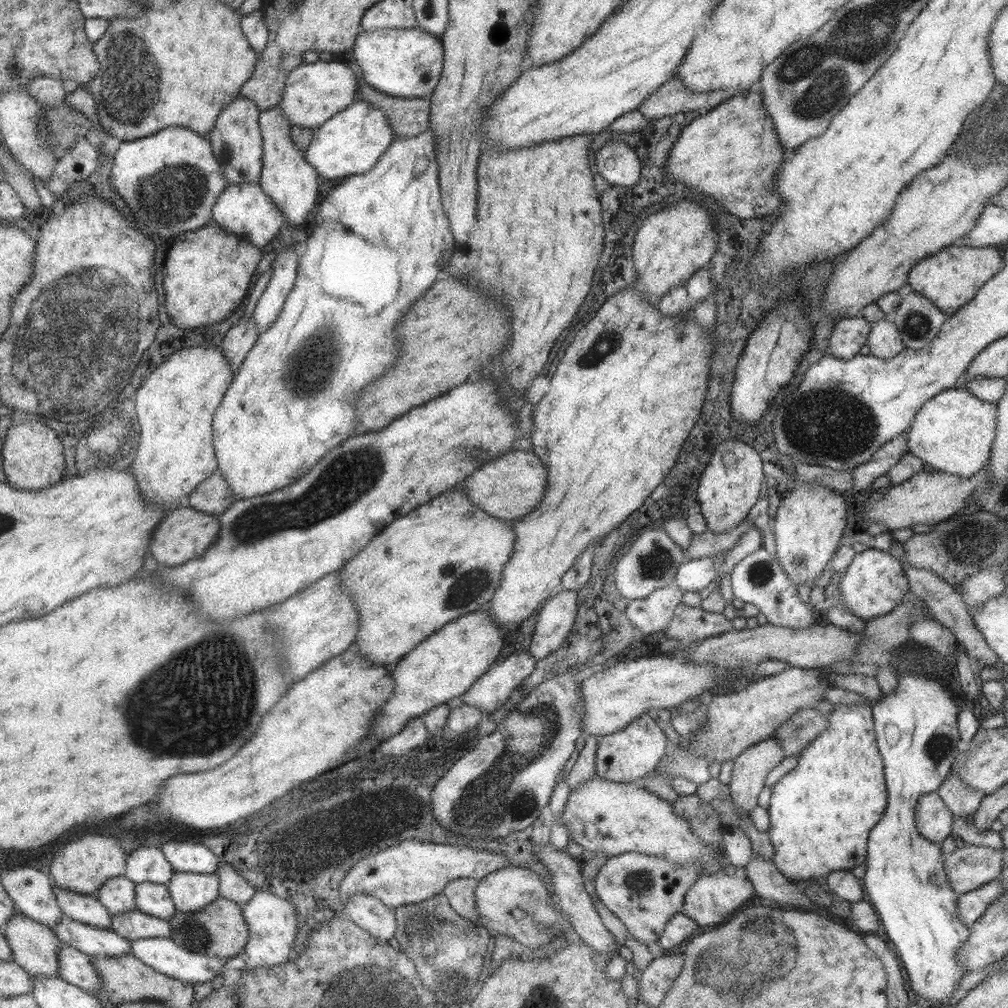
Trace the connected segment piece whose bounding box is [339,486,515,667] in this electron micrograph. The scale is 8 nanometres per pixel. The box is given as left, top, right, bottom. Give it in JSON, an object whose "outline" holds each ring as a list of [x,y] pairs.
{"outline":[[[458,486],[446,490],[445,493],[439,493],[433,500],[427,501],[425,505],[412,509],[406,517],[398,518],[397,521],[387,525],[355,558],[352,558],[342,570],[339,570],[342,574],[342,582],[340,583],[343,583],[347,592],[352,594],[362,612],[360,631],[352,645],[359,647],[360,653],[364,657],[371,659],[371,662],[375,662],[379,666],[393,666],[393,664],[403,661],[411,650],[421,641],[425,641],[434,631],[441,629],[443,625],[462,617],[464,614],[484,608],[490,602],[496,586],[500,583],[501,571],[511,556],[513,542],[515,542],[515,534],[513,534],[509,522],[489,516],[477,509],[476,504],[471,502]]]}

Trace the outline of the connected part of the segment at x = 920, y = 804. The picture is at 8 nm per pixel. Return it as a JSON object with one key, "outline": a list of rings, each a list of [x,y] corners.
{"outline":[[[936,791],[922,794],[915,806],[914,816],[919,834],[928,841],[940,844],[951,835],[954,817]]]}

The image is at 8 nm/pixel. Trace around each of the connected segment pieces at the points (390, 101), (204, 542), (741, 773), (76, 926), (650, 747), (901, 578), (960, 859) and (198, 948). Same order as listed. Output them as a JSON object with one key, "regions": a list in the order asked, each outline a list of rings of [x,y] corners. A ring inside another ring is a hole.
{"regions":[[[[359,63],[351,64],[353,70],[358,74],[360,78],[360,98],[371,102],[372,105],[378,106],[381,110],[384,110],[394,126],[396,133],[399,137],[415,136],[420,132],[423,132],[428,128],[428,116],[430,113],[430,99],[429,98],[399,98],[397,96],[391,96],[385,94],[376,88],[373,88],[369,82],[365,80],[365,75],[361,65]]],[[[189,505],[171,510],[158,526],[152,541],[152,556],[158,566],[178,567],[194,558],[201,558],[218,540],[222,526],[220,516],[203,512]]],[[[767,738],[745,750],[732,761],[732,773],[727,786],[731,802],[739,814],[748,818],[757,805],[757,794],[765,784],[766,774],[784,759],[784,752],[775,738]]],[[[65,916],[52,928],[63,943],[93,958],[123,958],[131,954],[131,940],[113,929],[99,928]]],[[[645,713],[629,722],[623,730],[601,738],[594,759],[596,775],[618,783],[638,782],[659,767],[665,756],[666,746],[667,738],[662,725]]],[[[868,547],[855,553],[847,570],[844,571],[838,591],[843,604],[851,611],[851,614],[863,621],[887,614],[910,596],[908,578],[903,574],[899,561],[888,552]]],[[[963,845],[944,856],[944,869],[957,895],[983,886],[1000,876],[1005,867],[1001,849]]],[[[219,897],[215,902],[194,913],[178,910],[169,920],[173,926],[170,937],[179,943],[179,946],[185,946],[187,950],[193,950],[195,953],[223,960],[237,957],[244,952],[250,941],[250,926],[247,924],[242,907],[231,899]]]]}

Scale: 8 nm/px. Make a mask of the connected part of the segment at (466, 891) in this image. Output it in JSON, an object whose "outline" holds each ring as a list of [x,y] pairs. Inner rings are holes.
{"outline":[[[458,878],[449,882],[441,892],[457,915],[462,915],[475,924],[479,924],[474,905],[474,888],[477,883],[474,878]]]}

